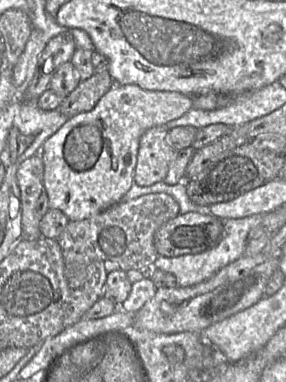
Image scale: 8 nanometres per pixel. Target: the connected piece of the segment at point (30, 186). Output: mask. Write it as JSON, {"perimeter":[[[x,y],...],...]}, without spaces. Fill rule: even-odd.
{"perimeter":[[[34,155],[20,163],[17,171],[22,208],[23,239],[43,238],[41,218],[37,214],[37,201],[44,190],[44,163],[41,155]]]}

